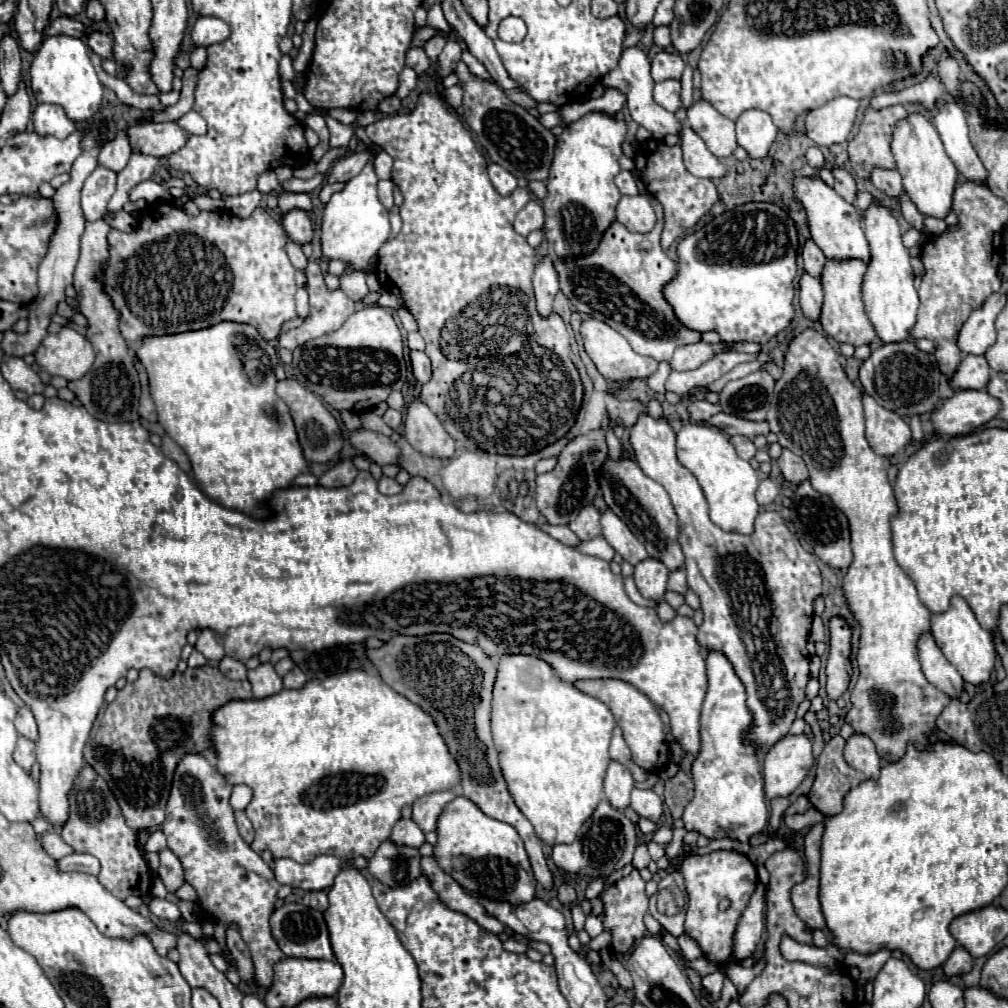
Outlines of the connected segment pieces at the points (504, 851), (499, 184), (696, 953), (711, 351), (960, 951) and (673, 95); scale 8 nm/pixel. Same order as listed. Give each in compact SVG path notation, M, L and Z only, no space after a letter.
M456 797L438 819L438 843L434 855L440 867L450 873L468 893L482 893L508 903L524 903L534 897L536 879L524 851L524 843L514 827L486 817L470 799Z
M496 163L488 165L488 175L490 175L490 181L492 181L492 185L496 187L496 191L500 195L508 195L518 187L516 177L512 173L508 173L508 169L504 169L504 167L496 165Z
M680 935L678 937L678 945L680 945L682 953L686 955L686 959L698 959L698 957L702 957L702 949L688 935Z
M698 341L694 345L684 345L680 349L676 349L670 365L676 371L688 371L688 369L696 369L702 363L706 363L708 359L712 359L714 355L722 353L726 347L726 343L716 343L716 345L708 345L704 341Z
M958 945L958 947L952 951L952 955L948 957L948 961L944 963L944 973L946 973L948 977L970 973L970 971L972 971L972 963L974 963L974 957L972 957L962 945Z
M666 79L654 85L654 101L658 105L662 105L666 111L676 113L678 109L682 109L682 101L680 101L680 81L678 79Z

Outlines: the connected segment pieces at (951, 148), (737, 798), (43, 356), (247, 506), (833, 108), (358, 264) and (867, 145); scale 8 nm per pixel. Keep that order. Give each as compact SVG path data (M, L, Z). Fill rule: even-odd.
M958 103L938 105L932 119L946 147L948 157L954 161L956 169L974 183L984 183L986 169L982 167L972 143L968 139L968 125Z
M708 653L708 693L702 705L700 735L702 749L692 763L694 799L684 809L684 827L708 839L730 837L740 843L756 833L762 833L768 823L764 797L762 763L756 751L742 741L742 733L752 725L752 715L746 707L742 681L736 677L730 661L722 653Z
M70 327L60 333L44 337L34 353L36 365L50 377L64 377L68 381L80 379L94 363L94 349L90 341Z
M220 321L208 329L198 329L192 333L176 333L172 337L144 337L136 349L136 357L146 367L158 423L190 457L194 479L202 491L224 507L238 509L254 517L264 517L266 509L262 503L276 489L290 487L292 479L308 467L288 407L276 395L278 381L274 369L280 361L276 349L260 337L254 325ZM236 335L244 335L254 345L254 377L248 377L244 367L244 351L238 345Z
M838 97L826 105L808 111L806 135L816 145L834 145L846 141L858 111L858 101L850 97Z
M372 163L352 177L342 191L334 193L322 215L322 253L328 259L342 259L358 271L366 271L370 257L378 255L378 249L390 235L388 209L378 199L378 177Z
M902 105L884 107L880 111L866 107L858 135L848 145L848 155L858 177L870 177L874 167L896 167L894 155L890 151L890 137L894 123L906 115L908 111Z

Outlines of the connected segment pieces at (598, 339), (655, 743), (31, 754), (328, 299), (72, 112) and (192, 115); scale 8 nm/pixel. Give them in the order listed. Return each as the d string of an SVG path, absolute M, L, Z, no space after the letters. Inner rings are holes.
M584 319L580 325L580 335L584 339L584 349L588 353L588 357L592 359L592 363L596 365L596 369L612 381L628 381L628 379L648 379L656 369L658 369L658 361L652 357L644 357L632 351L632 347L628 345L628 341L614 331L612 327L608 327L604 321L598 319Z
M590 679L590 681L578 681L574 683L580 691L594 695L602 703L606 703L616 719L616 723L622 727L624 739L632 751L632 759L646 771L658 771L668 765L668 743L664 739L664 723L650 703L650 699L638 691L634 685L620 681L620 679Z
M18 737L18 745L14 749L14 761L26 771L30 773L30 767L36 763L36 751L34 751L34 743L30 739Z
M308 261L308 267L306 267L306 277L308 277L308 295L310 295L310 313L308 317L304 319L304 323L300 327L294 327L294 329L288 329L286 333L282 333L278 337L278 343L280 347L284 349L296 349L300 345L304 345L306 341L310 339L316 339L316 337L322 337L326 333L332 333L336 331L356 309L356 303L342 291L342 289L336 289L336 291L330 291L324 283L324 275L322 275L322 269L316 261Z
M68 35L44 37L30 69L30 85L38 103L54 103L64 107L66 115L76 123L86 123L94 117L102 101L102 83L90 61L90 49L82 39Z
M196 111L186 113L178 123L180 123L186 131L190 131L190 133L196 133L196 135L206 133L206 121L204 121Z

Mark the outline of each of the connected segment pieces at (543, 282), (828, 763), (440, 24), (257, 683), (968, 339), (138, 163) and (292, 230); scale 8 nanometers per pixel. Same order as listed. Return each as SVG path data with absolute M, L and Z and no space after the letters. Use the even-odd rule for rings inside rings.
M544 257L534 271L534 293L536 309L540 317L548 317L554 311L554 297L558 293L558 275L552 267L552 259Z
M840 735L832 737L830 743L826 743L824 751L818 757L814 785L808 793L810 803L824 817L838 815L844 807L844 795L862 781L862 775L856 773L856 769L852 769L842 757L844 743L846 741Z
M434 5L430 11L428 11L428 21L426 21L430 27L434 27L434 29L438 29L438 31L444 31L444 33L450 33L450 25L448 25L448 21L444 19L444 15L442 15L442 9L440 9L440 5Z
M260 663L256 669L248 671L248 681L256 699L270 697L282 689L282 677L276 673L272 663Z
M998 291L992 293L986 299L986 303L968 317L968 321L962 325L958 333L958 349L962 353L984 355L994 345L996 341L994 321L1004 305L1006 305L1006 293Z
M134 151L134 153L130 155L128 165L118 173L116 193L112 195L112 199L110 199L110 203L108 203L108 209L112 209L112 211L122 209L124 203L128 203L128 191L130 191L136 183L150 179L152 173L154 173L154 169L156 169L156 165L158 165L158 157L152 157L152 155Z
M290 209L282 217L282 227L286 229L288 237L296 243L308 243L312 241L312 225L310 217L302 209Z

